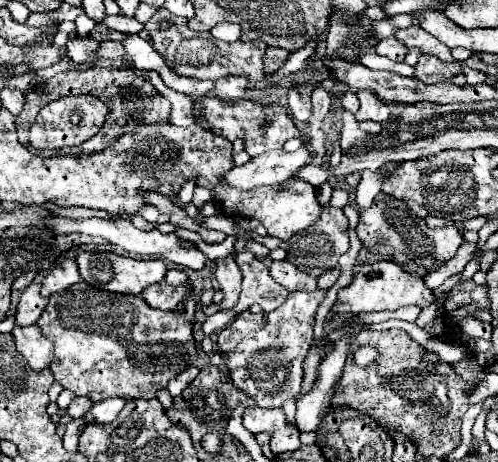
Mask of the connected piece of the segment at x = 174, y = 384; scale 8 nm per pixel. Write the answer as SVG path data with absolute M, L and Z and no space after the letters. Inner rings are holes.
M190 366L190 368L186 368L184 372L180 372L180 376L176 376L176 378L172 378L170 382L168 382L168 392L176 398L194 378L196 378L196 374L198 374L200 370L198 368L194 368L194 366Z

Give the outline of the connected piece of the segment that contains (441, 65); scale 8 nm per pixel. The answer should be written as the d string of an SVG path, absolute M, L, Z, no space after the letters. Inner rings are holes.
M422 56L416 64L416 72L414 78L426 82L426 84L436 84L436 82L446 82L452 76L456 76L458 72L462 72L460 64L448 64L448 62L440 62L434 60L434 56Z

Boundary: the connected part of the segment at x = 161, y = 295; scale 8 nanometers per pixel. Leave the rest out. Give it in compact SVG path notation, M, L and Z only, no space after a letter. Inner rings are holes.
M158 282L158 284L152 284L150 288L146 288L140 296L154 308L158 310L174 310L176 304L190 292L190 288L174 288L174 286L168 286L166 282Z

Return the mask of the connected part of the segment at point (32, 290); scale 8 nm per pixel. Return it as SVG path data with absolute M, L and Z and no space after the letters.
M32 282L20 296L20 304L16 308L16 324L18 326L34 324L44 312L46 304L48 304L48 298L40 294L40 284Z

